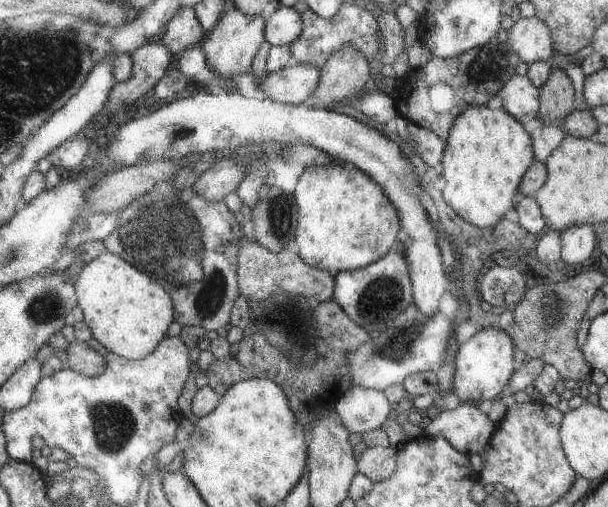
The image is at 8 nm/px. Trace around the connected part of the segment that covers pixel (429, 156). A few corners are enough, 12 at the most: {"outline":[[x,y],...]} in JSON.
{"outline":[[411,122],[407,130],[425,167],[440,165],[446,142]]}

